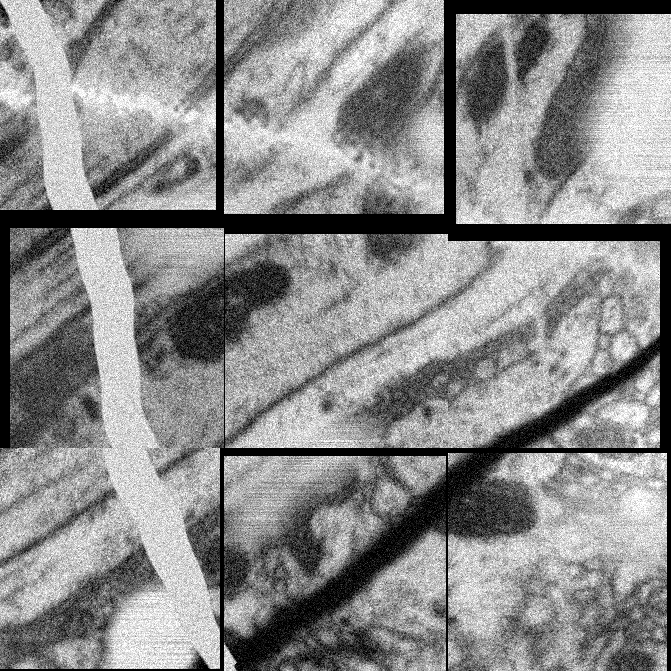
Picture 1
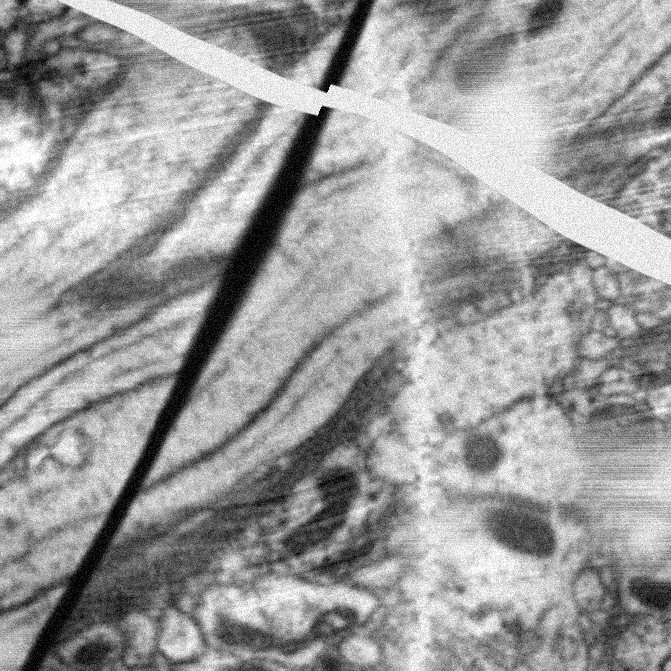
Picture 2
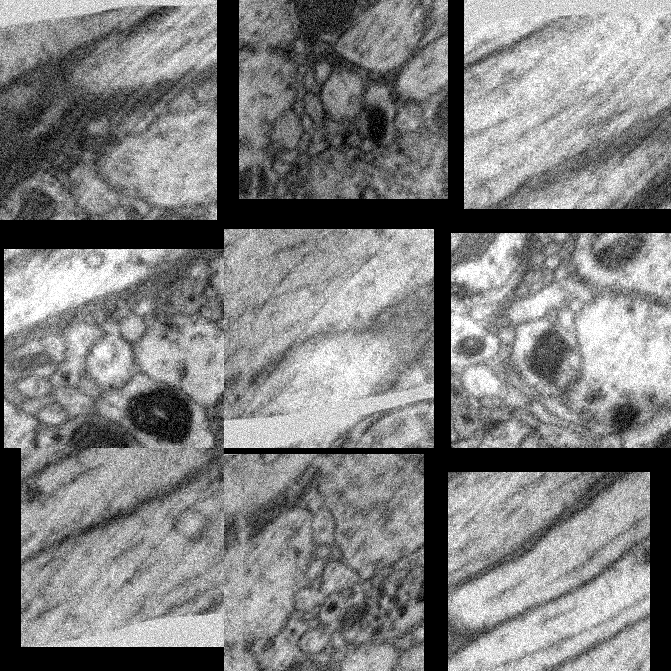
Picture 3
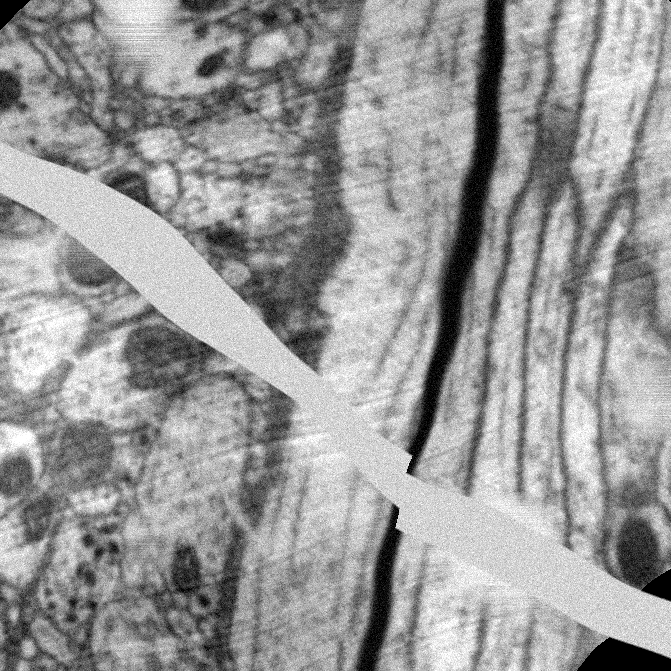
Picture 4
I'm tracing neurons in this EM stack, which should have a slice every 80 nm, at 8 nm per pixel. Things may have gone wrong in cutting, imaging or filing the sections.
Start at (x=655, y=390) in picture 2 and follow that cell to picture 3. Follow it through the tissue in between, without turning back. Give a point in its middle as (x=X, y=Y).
(x=372, y=665)

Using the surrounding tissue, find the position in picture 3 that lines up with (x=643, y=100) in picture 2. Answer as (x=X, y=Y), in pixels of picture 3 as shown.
(x=355, y=351)

